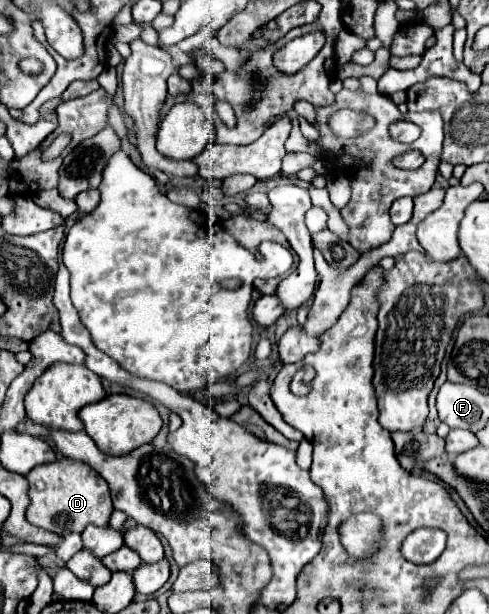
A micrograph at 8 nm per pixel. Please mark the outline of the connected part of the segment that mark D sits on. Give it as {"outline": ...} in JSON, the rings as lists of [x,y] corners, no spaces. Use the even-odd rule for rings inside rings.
{"outline":[[[63,458],[33,468],[27,474],[27,480],[31,496],[27,520],[33,526],[65,536],[71,532],[83,532],[87,524],[95,524],[101,528],[109,524],[113,512],[109,486],[105,484],[105,480],[101,480],[101,476],[97,476],[97,472],[93,472],[93,468],[85,468],[85,464],[77,464],[75,460]]]}

